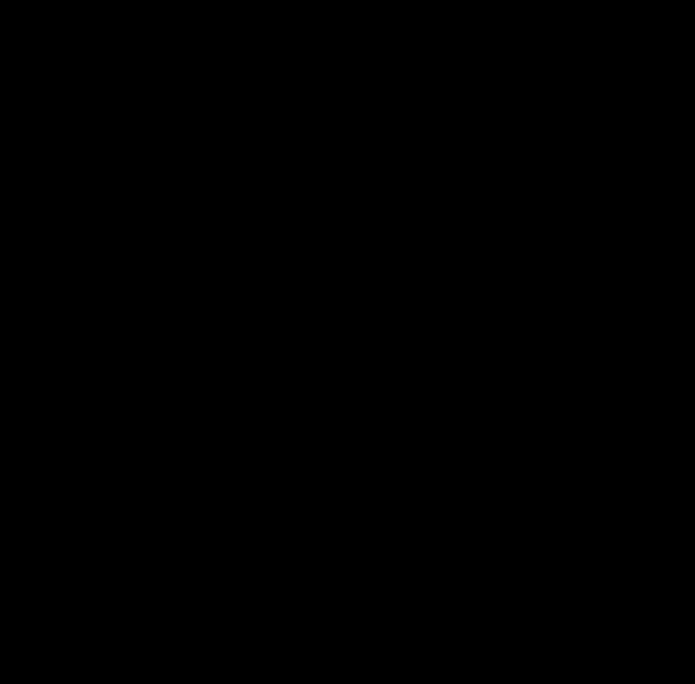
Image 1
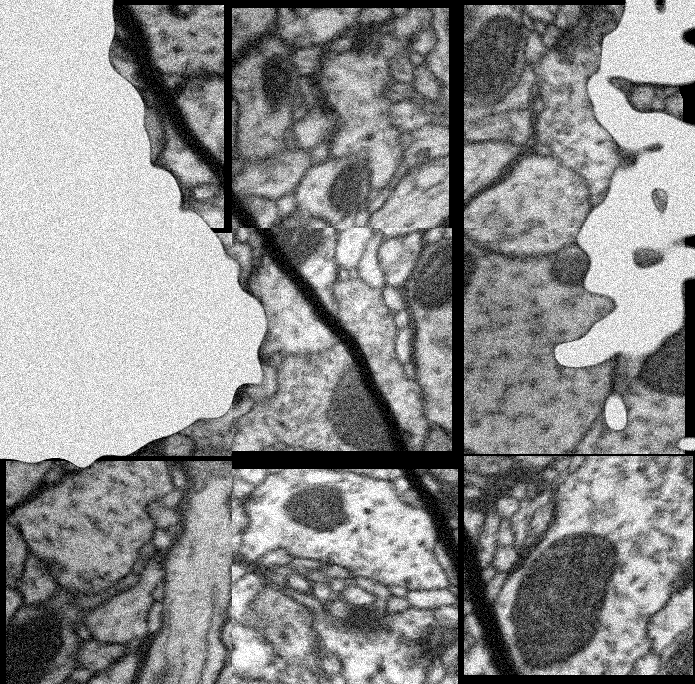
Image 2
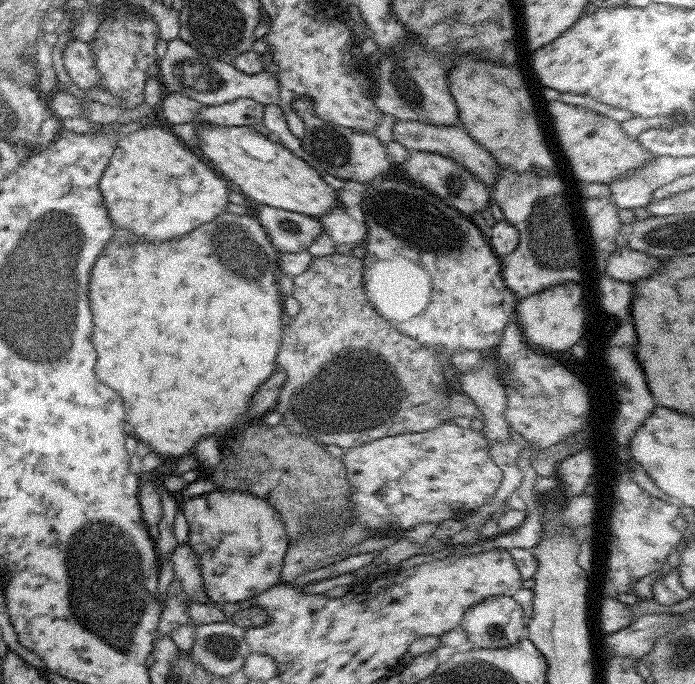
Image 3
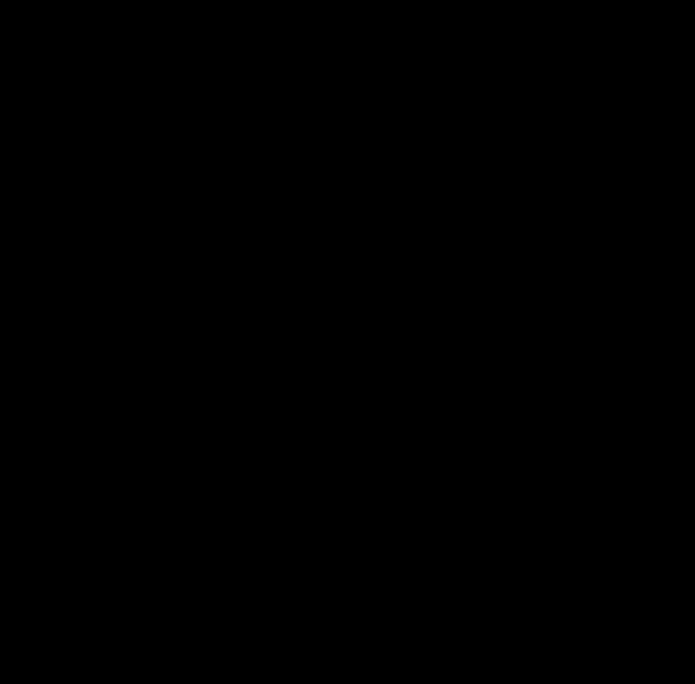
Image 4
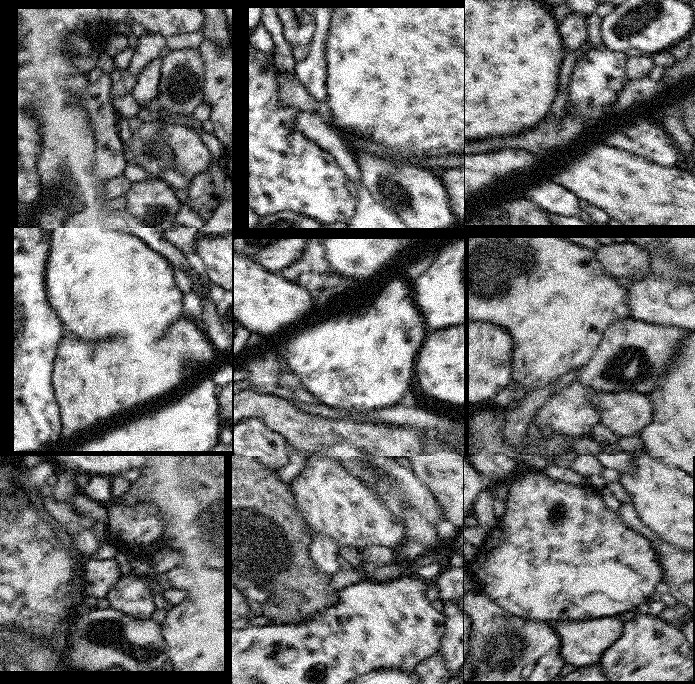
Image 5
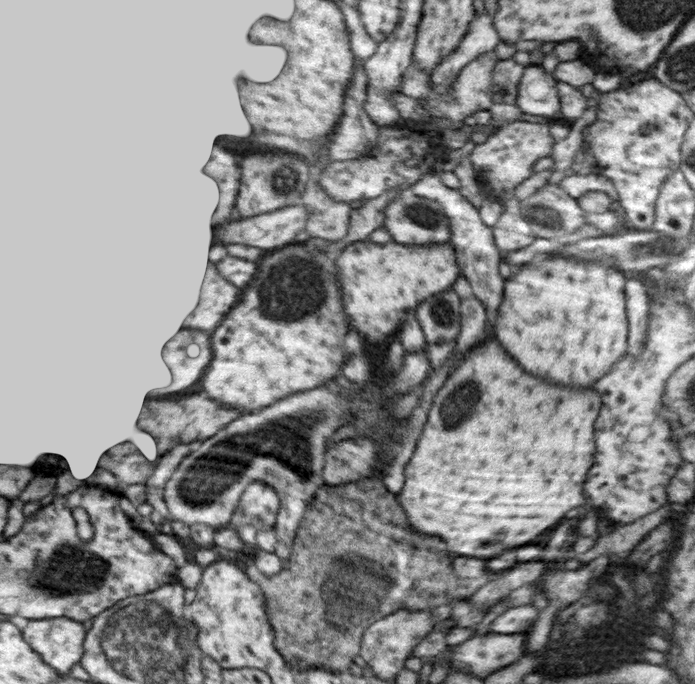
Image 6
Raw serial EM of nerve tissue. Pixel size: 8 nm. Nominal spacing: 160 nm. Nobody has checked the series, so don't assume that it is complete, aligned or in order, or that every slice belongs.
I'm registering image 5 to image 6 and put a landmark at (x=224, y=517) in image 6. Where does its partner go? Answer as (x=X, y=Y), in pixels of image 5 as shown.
(x=391, y=529)

